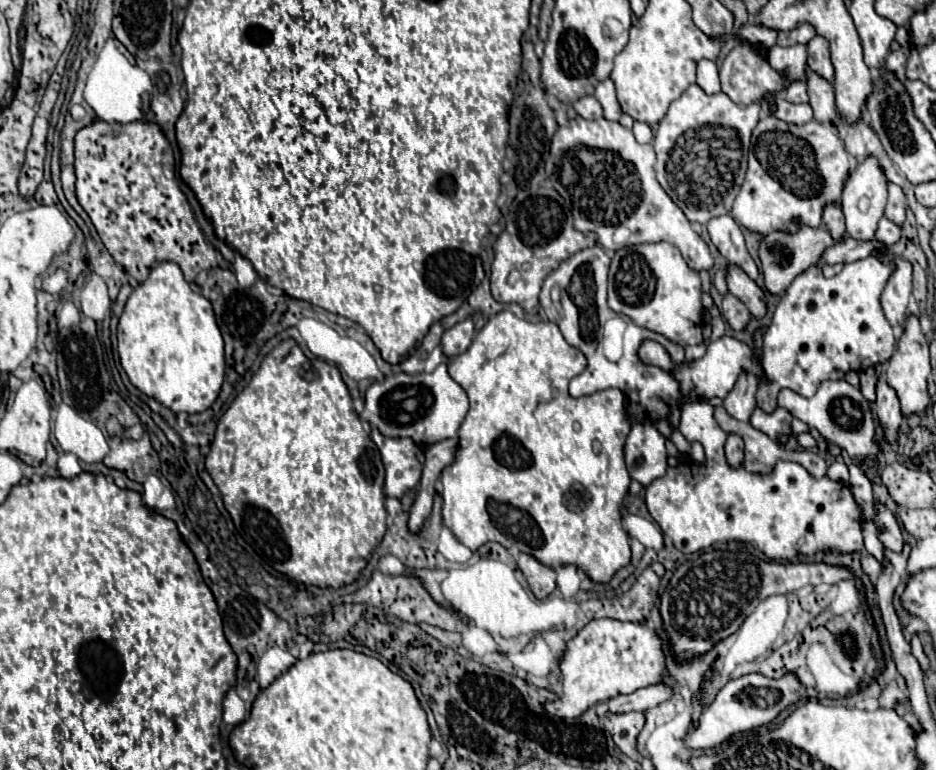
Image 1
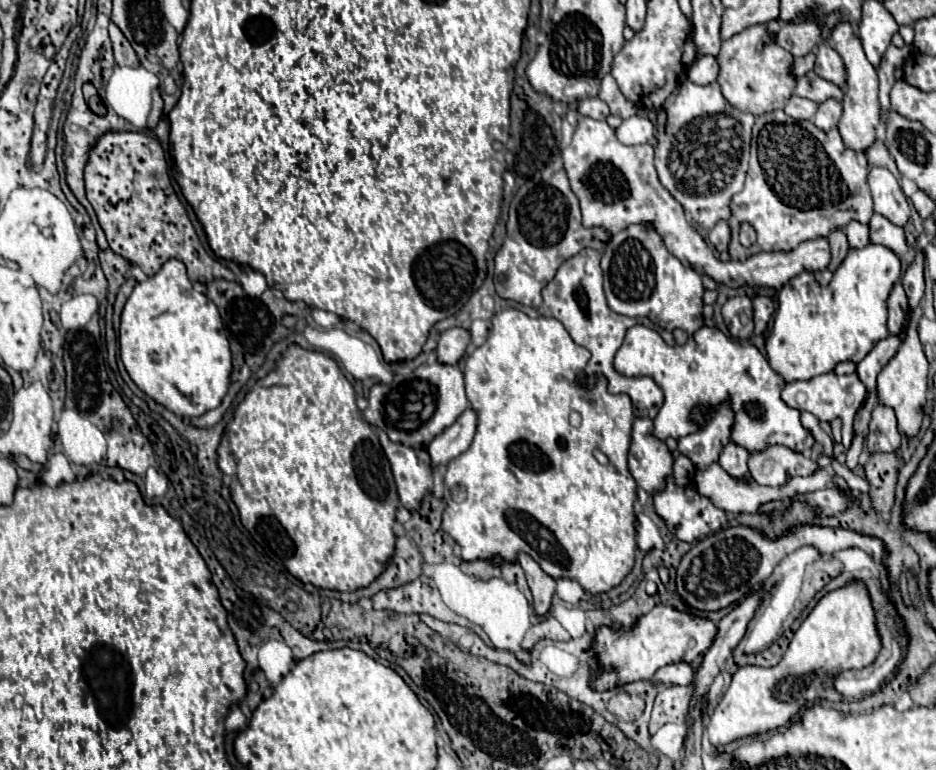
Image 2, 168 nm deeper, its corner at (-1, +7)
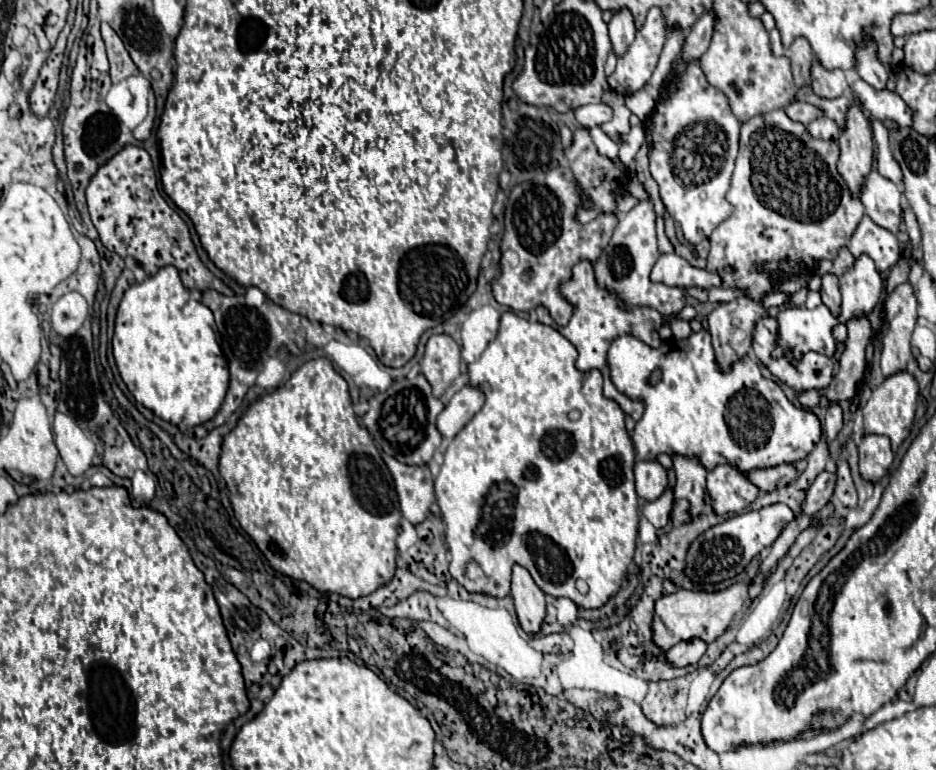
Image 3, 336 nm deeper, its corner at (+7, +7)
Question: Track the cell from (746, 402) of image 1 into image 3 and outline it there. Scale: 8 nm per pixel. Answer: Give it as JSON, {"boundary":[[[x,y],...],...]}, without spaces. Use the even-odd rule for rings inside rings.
{"boundary":[[[674,455],[674,501],[690,501],[690,517],[698,517],[704,511],[704,487],[706,487],[706,469],[698,459],[688,459]]]}

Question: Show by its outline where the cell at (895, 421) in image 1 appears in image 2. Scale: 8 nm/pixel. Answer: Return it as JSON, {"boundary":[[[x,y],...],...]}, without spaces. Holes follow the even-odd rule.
{"boundary":[[[876,405],[872,411],[870,431],[868,431],[868,449],[872,453],[892,453],[900,447],[900,431],[892,407]]]}

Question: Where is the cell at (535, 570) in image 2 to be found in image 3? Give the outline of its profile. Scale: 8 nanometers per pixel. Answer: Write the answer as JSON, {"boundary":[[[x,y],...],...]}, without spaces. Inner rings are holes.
{"boundary":[[[514,565],[514,569],[512,569],[510,595],[514,599],[514,607],[516,607],[520,627],[528,635],[536,635],[544,623],[544,617],[546,617],[544,593],[534,583],[530,573],[520,565]]]}

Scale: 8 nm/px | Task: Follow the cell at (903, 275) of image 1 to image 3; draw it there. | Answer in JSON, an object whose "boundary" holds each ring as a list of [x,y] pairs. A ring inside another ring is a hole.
{"boundary":[[[910,283],[898,285],[884,299],[886,319],[882,325],[880,341],[882,341],[882,375],[894,375],[904,371],[910,361],[910,337],[916,325],[916,295]]]}

